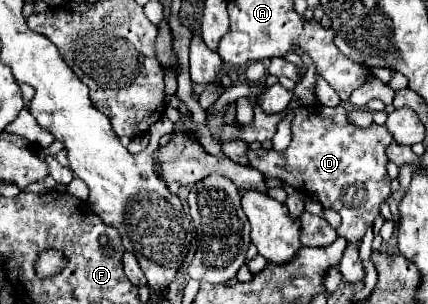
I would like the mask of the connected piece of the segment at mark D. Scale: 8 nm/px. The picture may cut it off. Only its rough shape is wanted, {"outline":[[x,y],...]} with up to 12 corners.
{"outline":[[343,105],[293,113],[291,145],[249,165],[341,215],[339,271],[365,277],[359,243],[391,195],[385,125]]}

